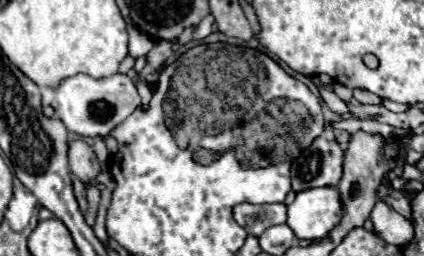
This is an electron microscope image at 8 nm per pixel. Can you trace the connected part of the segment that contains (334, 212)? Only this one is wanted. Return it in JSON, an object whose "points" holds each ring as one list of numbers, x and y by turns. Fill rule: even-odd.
{"points":[[309,188,297,194,295,202,287,208,287,226,295,232,297,238,303,240,323,240,339,222,343,216,343,204,341,194,337,188]]}

